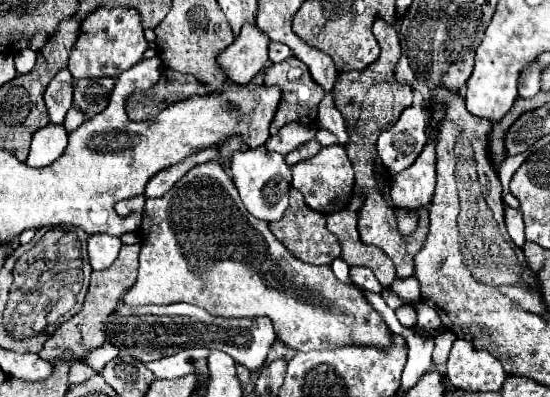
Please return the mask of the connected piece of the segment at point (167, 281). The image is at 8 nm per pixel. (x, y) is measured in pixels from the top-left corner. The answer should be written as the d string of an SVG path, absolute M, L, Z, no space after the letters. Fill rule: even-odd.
M217 161L195 165L163 197L147 199L139 237L139 277L125 293L123 305L141 307L183 301L219 317L267 315L273 321L279 339L295 351L329 349L341 343L389 347L391 331L385 327L385 321L367 303L361 291L335 279L329 265L303 263L293 253L289 253L287 247L279 243L277 237L269 231L267 223L253 219L253 215L245 211L235 183Z

